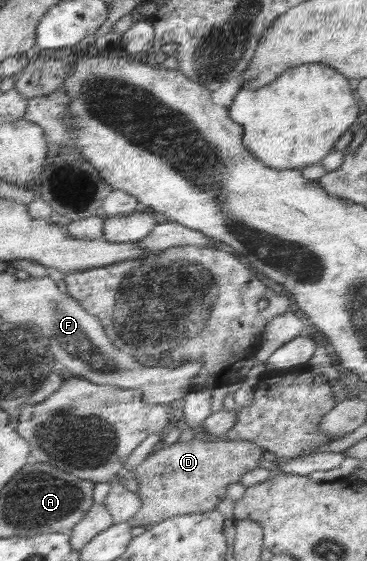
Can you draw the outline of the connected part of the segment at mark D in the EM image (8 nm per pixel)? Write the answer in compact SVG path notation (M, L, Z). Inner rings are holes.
M164 438L164 443L152 452L140 465L133 468L132 475L138 482L135 492L142 501L142 506L127 522L130 527L151 527L172 515L189 514L192 512L212 511L224 499L226 487L230 483L240 482L240 477L248 471L264 464L265 449L254 442L246 440L201 441L193 438L188 442L170 442Z

